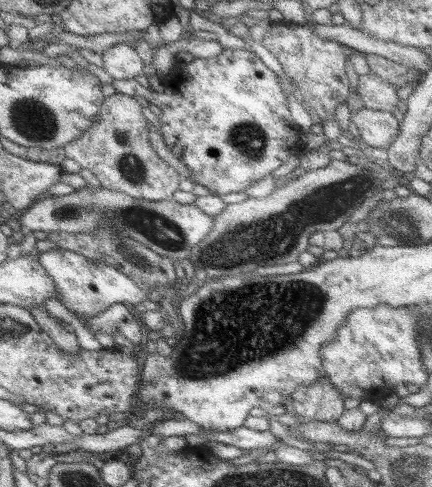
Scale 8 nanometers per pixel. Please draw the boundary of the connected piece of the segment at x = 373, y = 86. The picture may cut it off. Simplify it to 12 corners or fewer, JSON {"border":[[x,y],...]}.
{"border":[[373,73],[359,77],[361,106],[397,110],[397,88]]}

